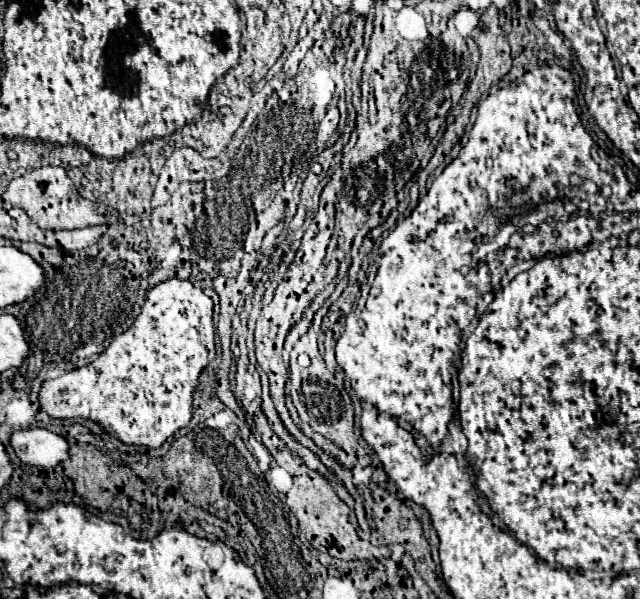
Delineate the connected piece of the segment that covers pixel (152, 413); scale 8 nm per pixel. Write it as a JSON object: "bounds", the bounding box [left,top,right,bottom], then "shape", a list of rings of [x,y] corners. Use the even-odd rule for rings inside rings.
{"bounds":[40,278,216,448],"shape":[[[170,278],[166,282],[160,282],[158,286],[154,286],[152,290],[148,290],[146,302],[142,306],[140,316],[136,318],[134,326],[130,330],[126,330],[122,336],[116,336],[112,340],[112,344],[108,346],[108,350],[104,354],[100,354],[94,362],[90,362],[84,368],[76,368],[72,372],[66,372],[62,376],[58,376],[56,380],[46,380],[40,388],[40,406],[46,414],[50,414],[52,418],[90,418],[94,422],[98,422],[106,432],[114,432],[116,438],[120,438],[124,444],[142,444],[148,448],[160,448],[164,444],[166,438],[170,438],[172,434],[176,434],[178,428],[188,426],[190,418],[192,418],[192,394],[196,390],[196,382],[200,372],[208,366],[210,360],[214,360],[216,356],[216,348],[214,348],[214,323],[213,323],[213,301],[202,292],[202,288],[194,286],[188,280],[178,280],[178,278]]]}

